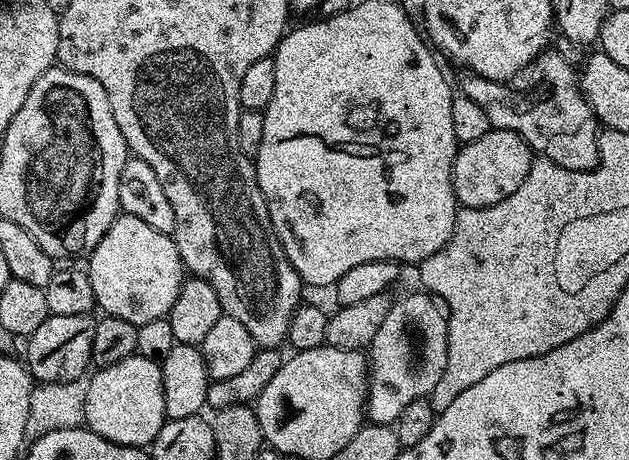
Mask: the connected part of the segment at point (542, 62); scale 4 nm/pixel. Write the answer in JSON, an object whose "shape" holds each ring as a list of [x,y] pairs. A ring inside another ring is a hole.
{"shape":[[[545,53],[536,60],[534,64],[534,71],[537,71],[537,73],[540,74],[540,80],[538,80],[537,83],[529,89],[529,91],[519,91],[519,89],[516,87],[508,87],[512,85],[509,85],[507,82],[497,81],[495,79],[483,79],[482,76],[471,73],[463,76],[465,79],[461,81],[459,90],[466,97],[470,97],[470,101],[476,102],[478,106],[484,110],[486,117],[490,117],[490,125],[493,129],[498,131],[509,131],[518,137],[522,137],[522,141],[526,141],[526,145],[531,147],[537,156],[554,161],[554,165],[562,165],[571,171],[587,172],[589,169],[595,168],[598,163],[598,120],[595,113],[590,109],[590,105],[586,101],[586,97],[580,92],[580,80],[578,78],[577,68],[567,64],[566,61],[564,61],[563,58],[558,54]]]}

